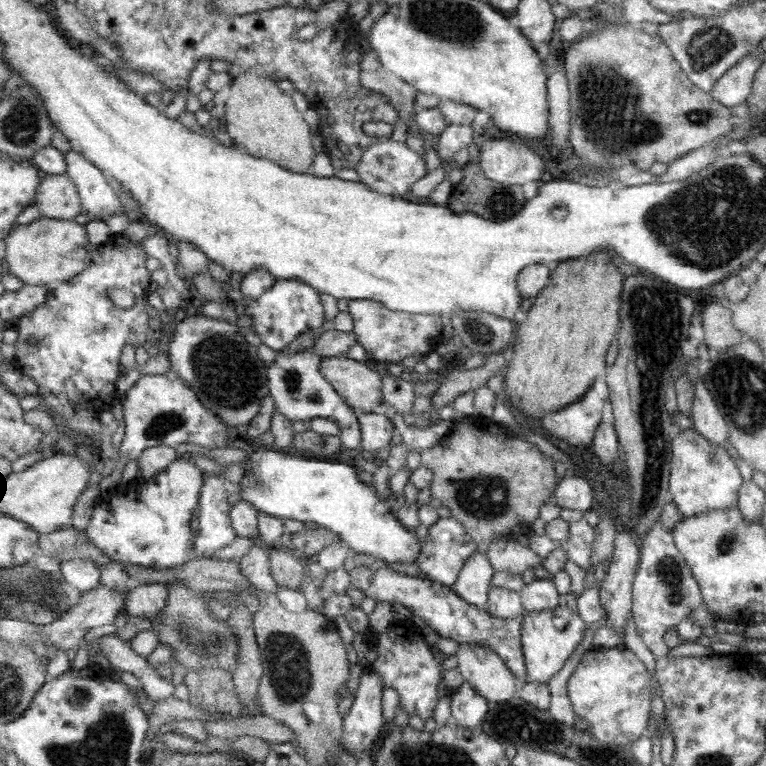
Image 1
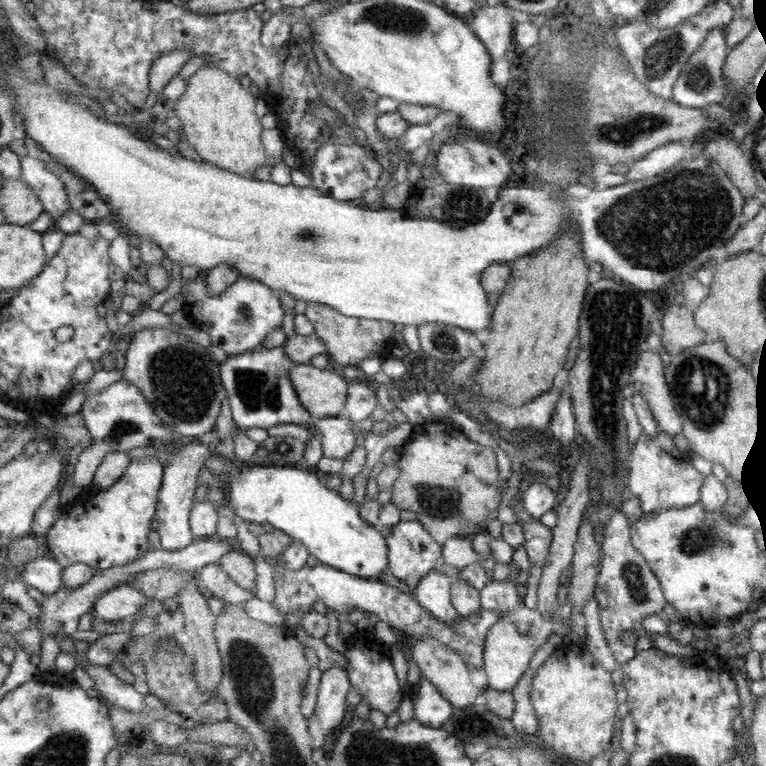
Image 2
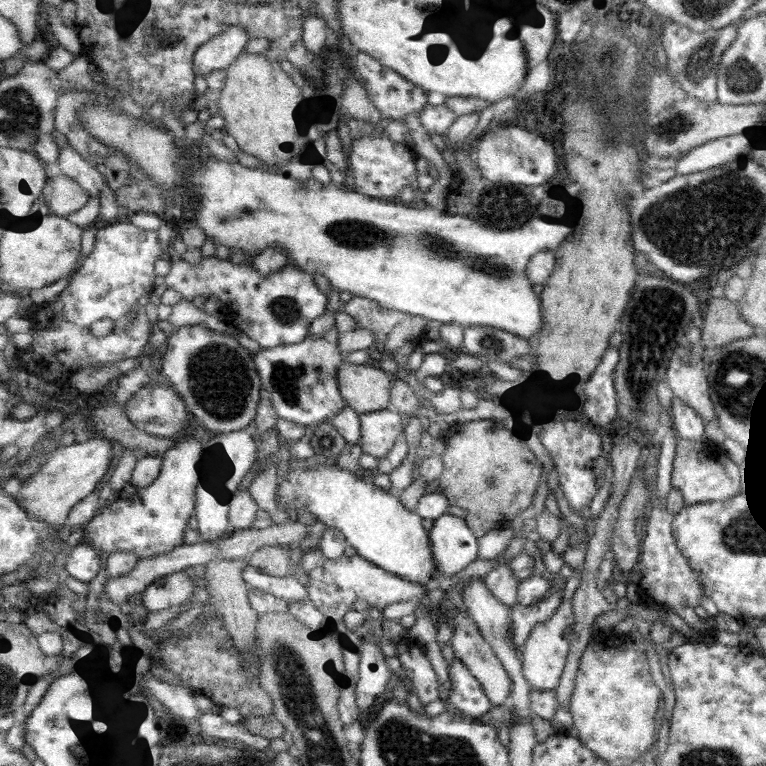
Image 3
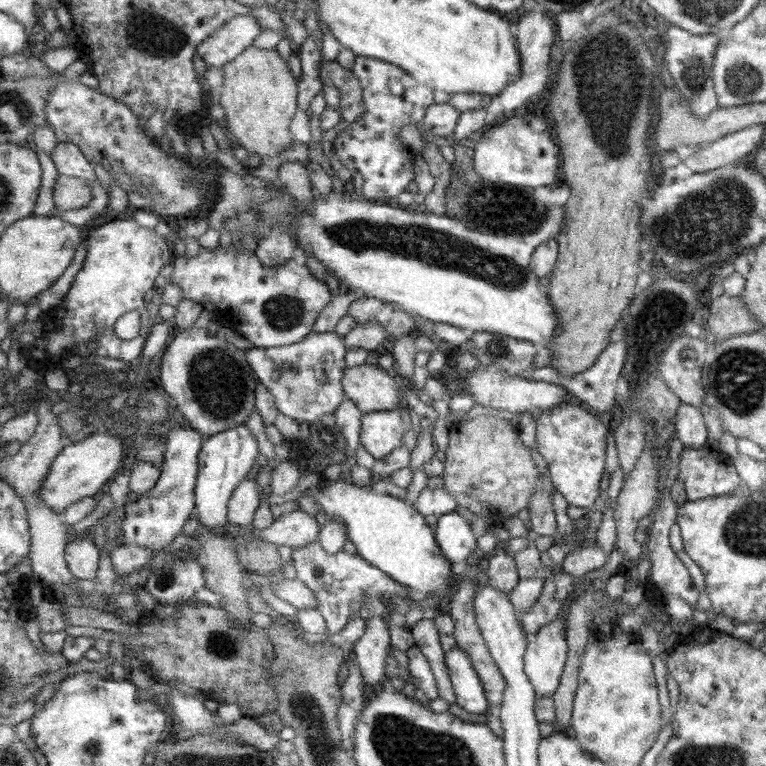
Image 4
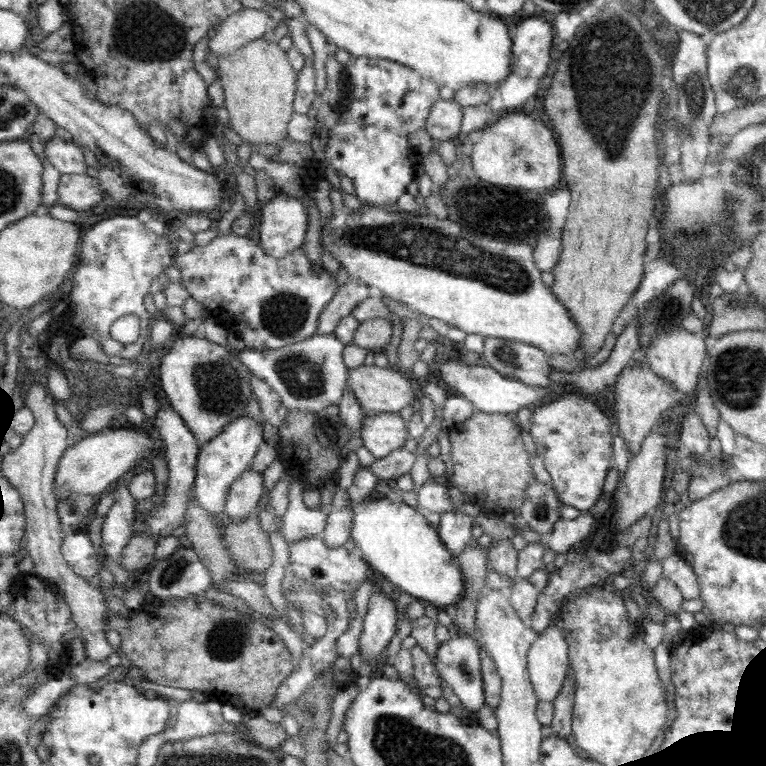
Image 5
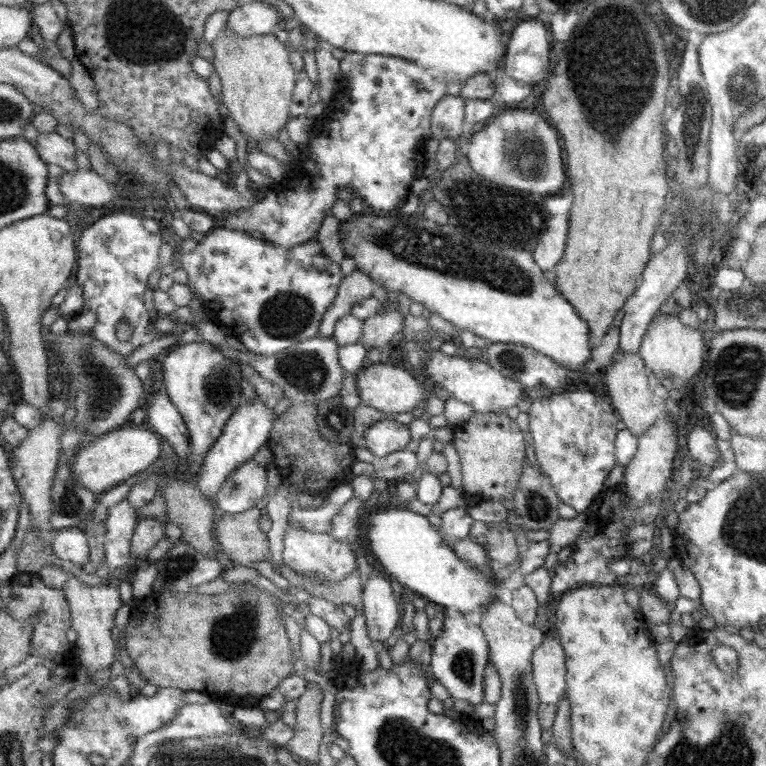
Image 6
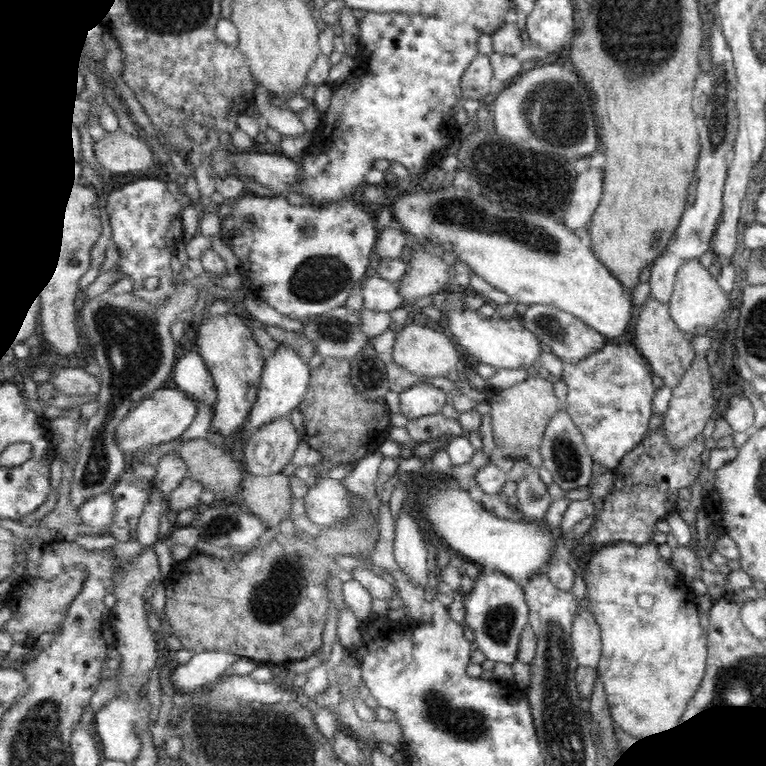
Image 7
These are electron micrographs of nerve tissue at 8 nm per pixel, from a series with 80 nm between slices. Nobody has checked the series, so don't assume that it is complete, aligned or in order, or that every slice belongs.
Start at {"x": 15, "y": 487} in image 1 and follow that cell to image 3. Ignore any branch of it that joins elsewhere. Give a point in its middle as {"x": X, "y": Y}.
{"x": 73, "y": 473}

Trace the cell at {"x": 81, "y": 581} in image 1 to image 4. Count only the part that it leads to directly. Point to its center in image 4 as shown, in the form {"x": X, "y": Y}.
{"x": 84, "y": 558}

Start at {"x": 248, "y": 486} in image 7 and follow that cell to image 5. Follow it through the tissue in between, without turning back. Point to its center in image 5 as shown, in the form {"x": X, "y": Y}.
{"x": 251, "y": 545}

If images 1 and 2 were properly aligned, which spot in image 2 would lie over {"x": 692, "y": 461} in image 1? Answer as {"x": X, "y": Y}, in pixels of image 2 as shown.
{"x": 652, "y": 464}

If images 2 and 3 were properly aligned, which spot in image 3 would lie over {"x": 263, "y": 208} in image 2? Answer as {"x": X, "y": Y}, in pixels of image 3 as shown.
{"x": 305, "y": 203}

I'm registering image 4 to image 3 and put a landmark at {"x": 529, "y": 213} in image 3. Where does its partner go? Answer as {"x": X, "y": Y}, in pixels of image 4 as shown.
{"x": 529, "y": 213}

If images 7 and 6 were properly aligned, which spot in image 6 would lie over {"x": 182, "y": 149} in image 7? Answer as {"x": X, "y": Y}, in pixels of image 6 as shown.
{"x": 154, "y": 182}

